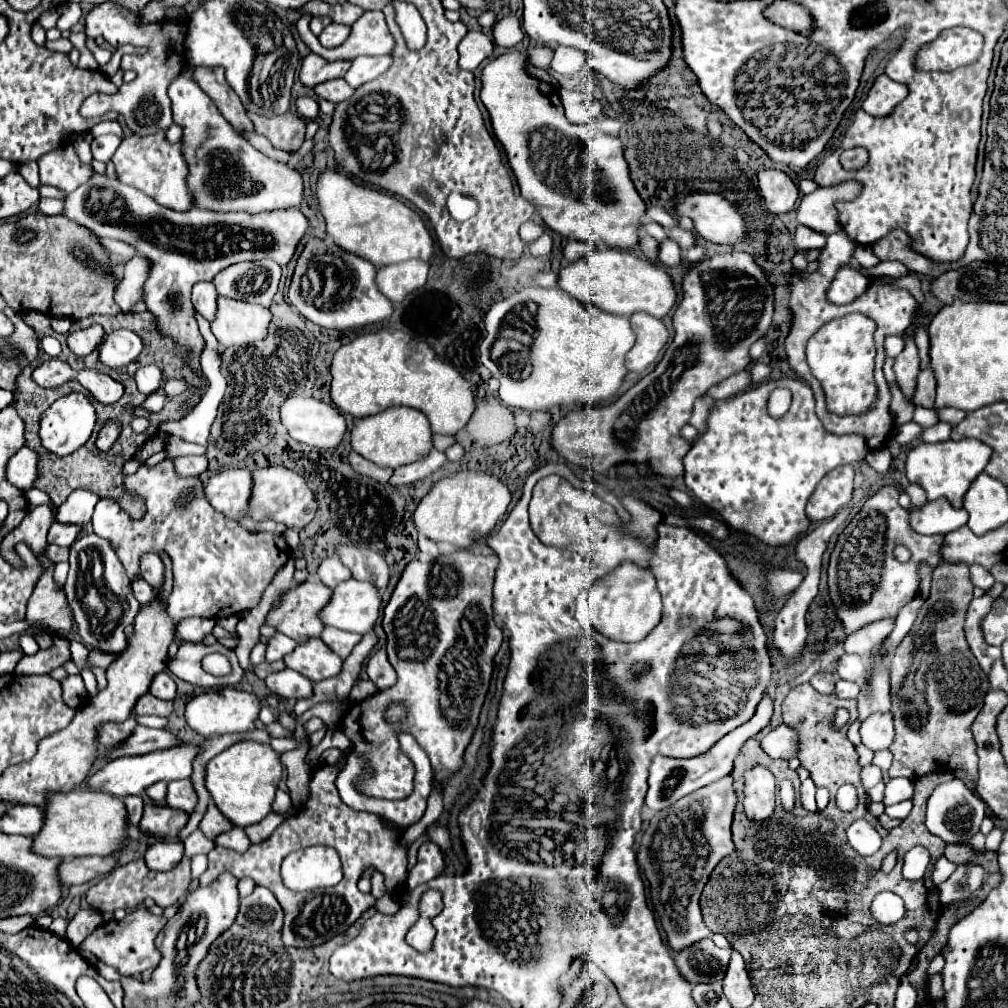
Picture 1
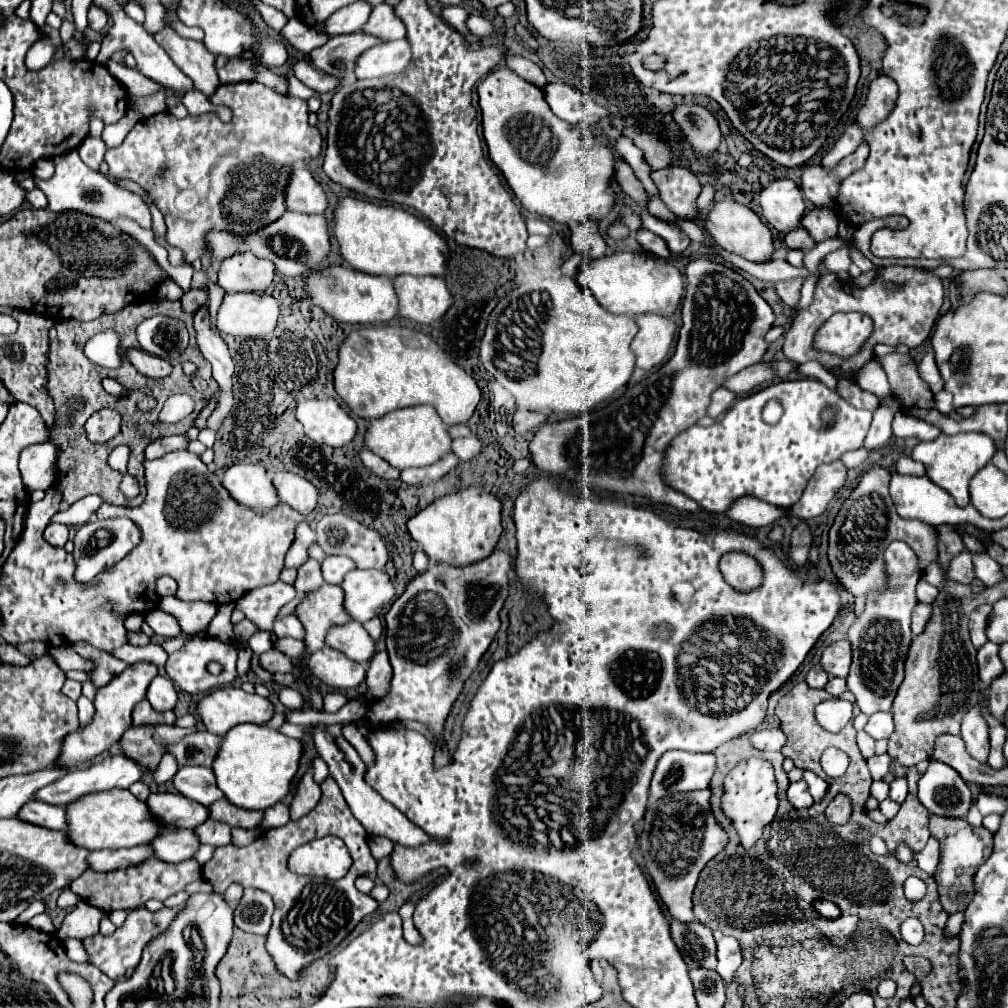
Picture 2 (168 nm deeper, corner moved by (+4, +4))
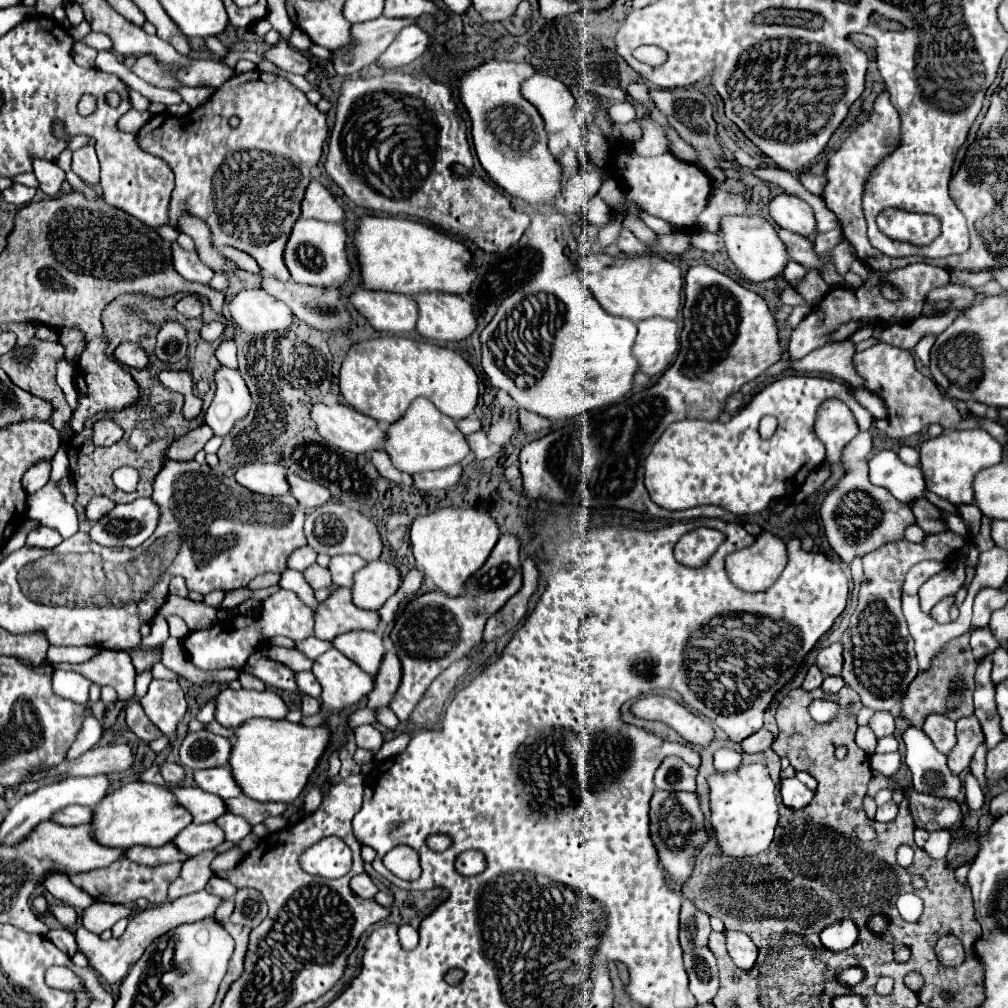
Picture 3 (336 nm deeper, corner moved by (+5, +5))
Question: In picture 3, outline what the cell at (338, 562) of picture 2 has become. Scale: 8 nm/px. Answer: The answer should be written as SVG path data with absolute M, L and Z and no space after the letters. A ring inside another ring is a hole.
M343 554L343 556L333 556L329 570L333 574L333 582L339 586L353 586L353 576L357 570L361 570L367 562L361 556L355 554Z

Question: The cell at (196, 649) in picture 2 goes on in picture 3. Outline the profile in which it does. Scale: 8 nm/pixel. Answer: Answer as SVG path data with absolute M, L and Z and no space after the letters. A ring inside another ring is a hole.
M277 590L275 594L271 594L269 598L265 598L261 602L261 612L257 616L259 616L259 620L253 618L253 616L235 616L235 618L223 620L221 624L217 624L213 628L191 632L187 638L183 638L183 648L187 650L189 660L199 670L223 670L223 668L237 668L237 670L241 670L247 664L247 658L253 652L257 652L257 644L261 646L263 640L269 640L273 636L289 636L291 640L299 642L299 640L305 640L307 636L313 634L313 612L293 592L289 592L289 590Z

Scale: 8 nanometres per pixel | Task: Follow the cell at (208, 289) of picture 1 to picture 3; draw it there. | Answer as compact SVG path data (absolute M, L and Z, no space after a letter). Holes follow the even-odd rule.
M227 366L217 370L215 380L217 392L207 408L205 422L213 428L215 436L225 436L231 432L235 422L251 410L251 394L241 374Z

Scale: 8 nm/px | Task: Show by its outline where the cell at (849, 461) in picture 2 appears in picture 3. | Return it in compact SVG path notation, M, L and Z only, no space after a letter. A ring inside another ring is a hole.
M827 400L827 404L823 404L823 408L819 410L815 432L825 444L825 462L842 465L839 460L841 450L859 434L859 426L855 422L853 412L843 402Z

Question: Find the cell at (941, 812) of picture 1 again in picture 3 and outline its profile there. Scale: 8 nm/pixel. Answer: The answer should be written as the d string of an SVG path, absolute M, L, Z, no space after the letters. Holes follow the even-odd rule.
M909 726L903 732L903 742L907 746L907 756L905 756L905 764L909 766L909 770L913 772L913 788L917 792L931 792L933 796L943 796L943 798L957 798L959 790L961 790L961 782L957 776L951 776L951 770L947 768L947 756L941 754L935 744L931 742L931 738L915 726Z

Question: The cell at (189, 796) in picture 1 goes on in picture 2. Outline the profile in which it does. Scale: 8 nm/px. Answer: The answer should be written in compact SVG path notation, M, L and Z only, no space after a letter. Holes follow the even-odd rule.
M186 765L178 769L174 775L174 787L180 795L188 797L190 801L196 801L200 805L212 805L212 801L222 799L224 795L216 787L216 779L212 769L202 765Z

